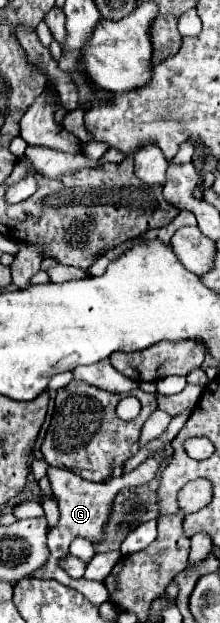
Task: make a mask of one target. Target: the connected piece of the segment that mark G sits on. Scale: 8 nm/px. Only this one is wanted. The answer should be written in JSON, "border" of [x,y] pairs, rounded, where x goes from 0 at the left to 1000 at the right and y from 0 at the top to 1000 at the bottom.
{"border":[[[764,713],[736,726],[718,726],[709,732],[673,735],[655,745],[636,745],[618,754],[545,764],[545,767],[500,767],[491,774],[436,775],[400,774],[382,767],[364,767],[355,761],[318,758],[318,754],[282,754],[282,751],[218,751],[218,770],[227,770],[227,780],[236,780],[236,790],[255,796],[264,807],[264,819],[273,819],[273,835],[245,848],[218,851],[218,883],[227,883],[227,892],[218,892],[218,902],[173,912],[145,925],[127,928],[173,928],[173,931],[264,931],[295,941],[318,941],[336,947],[355,947],[364,953],[382,953],[427,973],[455,973],[491,963],[491,947],[468,934],[405,933],[382,928],[327,929],[309,921],[264,909],[264,899],[291,896],[309,889],[309,880],[327,873],[336,864],[391,864],[409,867],[418,873],[445,873],[473,860],[473,851],[482,851],[482,841],[491,841],[491,831],[500,831],[500,822],[509,822],[509,806],[527,799],[527,793],[564,783],[564,780],[636,780],[636,777],[673,777],[700,761],[709,761],[709,751],[718,745],[736,742],[736,735],[764,735],[782,732],[782,713]]]}

